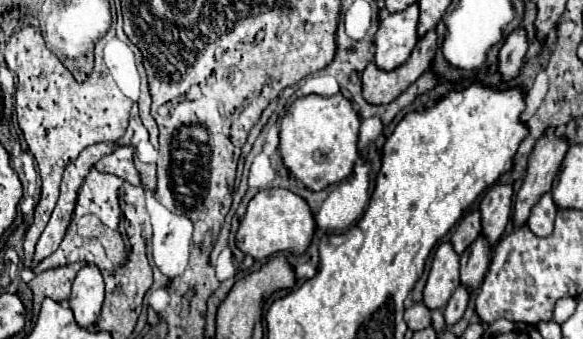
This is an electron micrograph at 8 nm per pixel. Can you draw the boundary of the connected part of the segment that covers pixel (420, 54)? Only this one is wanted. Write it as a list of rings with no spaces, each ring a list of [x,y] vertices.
[[[430,30],[422,36],[412,50],[410,58],[392,72],[382,72],[374,64],[368,64],[362,72],[362,96],[368,104],[388,104],[396,100],[410,84],[414,84],[428,68],[434,58],[438,44],[436,32]]]

